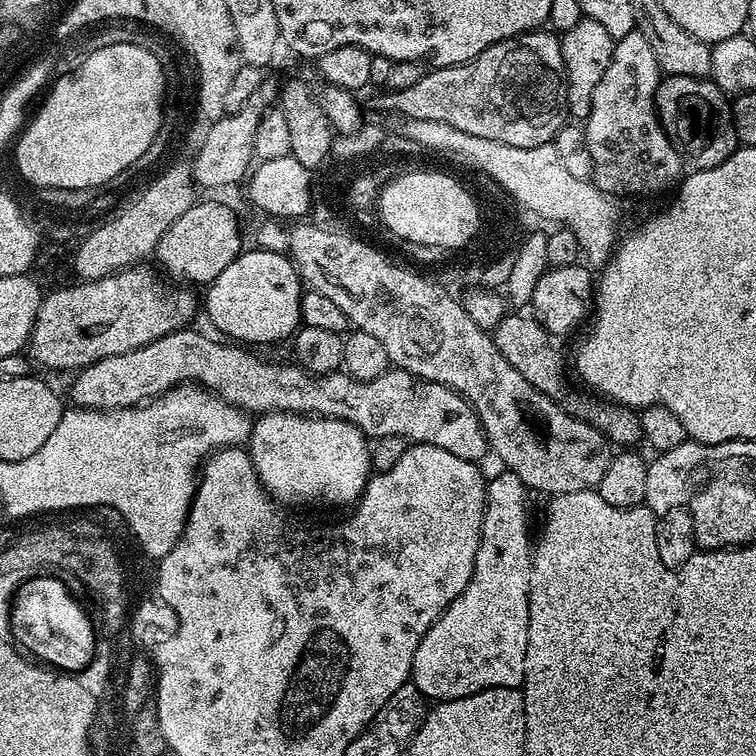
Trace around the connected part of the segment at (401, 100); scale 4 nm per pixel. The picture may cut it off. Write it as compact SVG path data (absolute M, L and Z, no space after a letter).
M537 30L486 46L482 54L465 64L425 71L424 76L418 78L414 86L406 86L406 90L381 91L384 93L376 104L384 112L404 116L405 121L446 122L446 126L474 134L474 138L533 148L553 143L564 120L569 119L567 85L560 36Z

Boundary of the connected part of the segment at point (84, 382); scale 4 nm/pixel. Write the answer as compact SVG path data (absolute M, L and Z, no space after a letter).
M181 330L179 332L171 332L162 338L158 338L154 342L150 342L146 346L142 346L138 350L130 350L126 354L118 354L114 358L102 358L98 362L94 362L88 368L79 369L76 381L72 384L72 401L73 405L81 408L98 408L107 410L109 408L134 408L145 402L151 401L153 398L159 397L170 389L175 388L177 384L193 383L201 388L208 389L209 392L215 392L217 396L221 396L227 404L233 404L234 407L239 408L240 411L249 414L263 414L265 412L298 412L310 416L329 416L335 420L345 420L354 426L358 426L358 430L362 430L365 436L375 438L375 436L401 436L402 439L408 440L404 442L411 442L412 444L429 444L430 446L438 446L442 450L450 450L450 454L455 454L458 458L463 460L470 460L473 462L480 462L484 455L489 455L490 449L488 441L484 439L484 428L480 424L480 420L476 417L476 412L472 409L472 405L468 403L466 397L455 392L453 388L443 388L441 384L429 384L427 380L421 380L415 376L411 376L409 372L404 372L401 368L393 367L387 372L383 372L378 378L373 380L355 380L354 377L349 376L347 372L341 370L339 372L331 372L325 376L311 376L310 373L304 371L303 368L297 366L295 363L289 364L271 364L268 360L259 360L255 356L255 351L249 350L244 346L237 346L232 342L221 342L219 339L211 340L208 336L203 336L200 332L192 332L193 330Z

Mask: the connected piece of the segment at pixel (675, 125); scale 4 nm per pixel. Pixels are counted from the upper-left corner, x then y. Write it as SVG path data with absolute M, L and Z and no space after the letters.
M664 76L656 91L656 116L670 133L681 157L697 169L726 162L738 147L729 97L711 79Z

